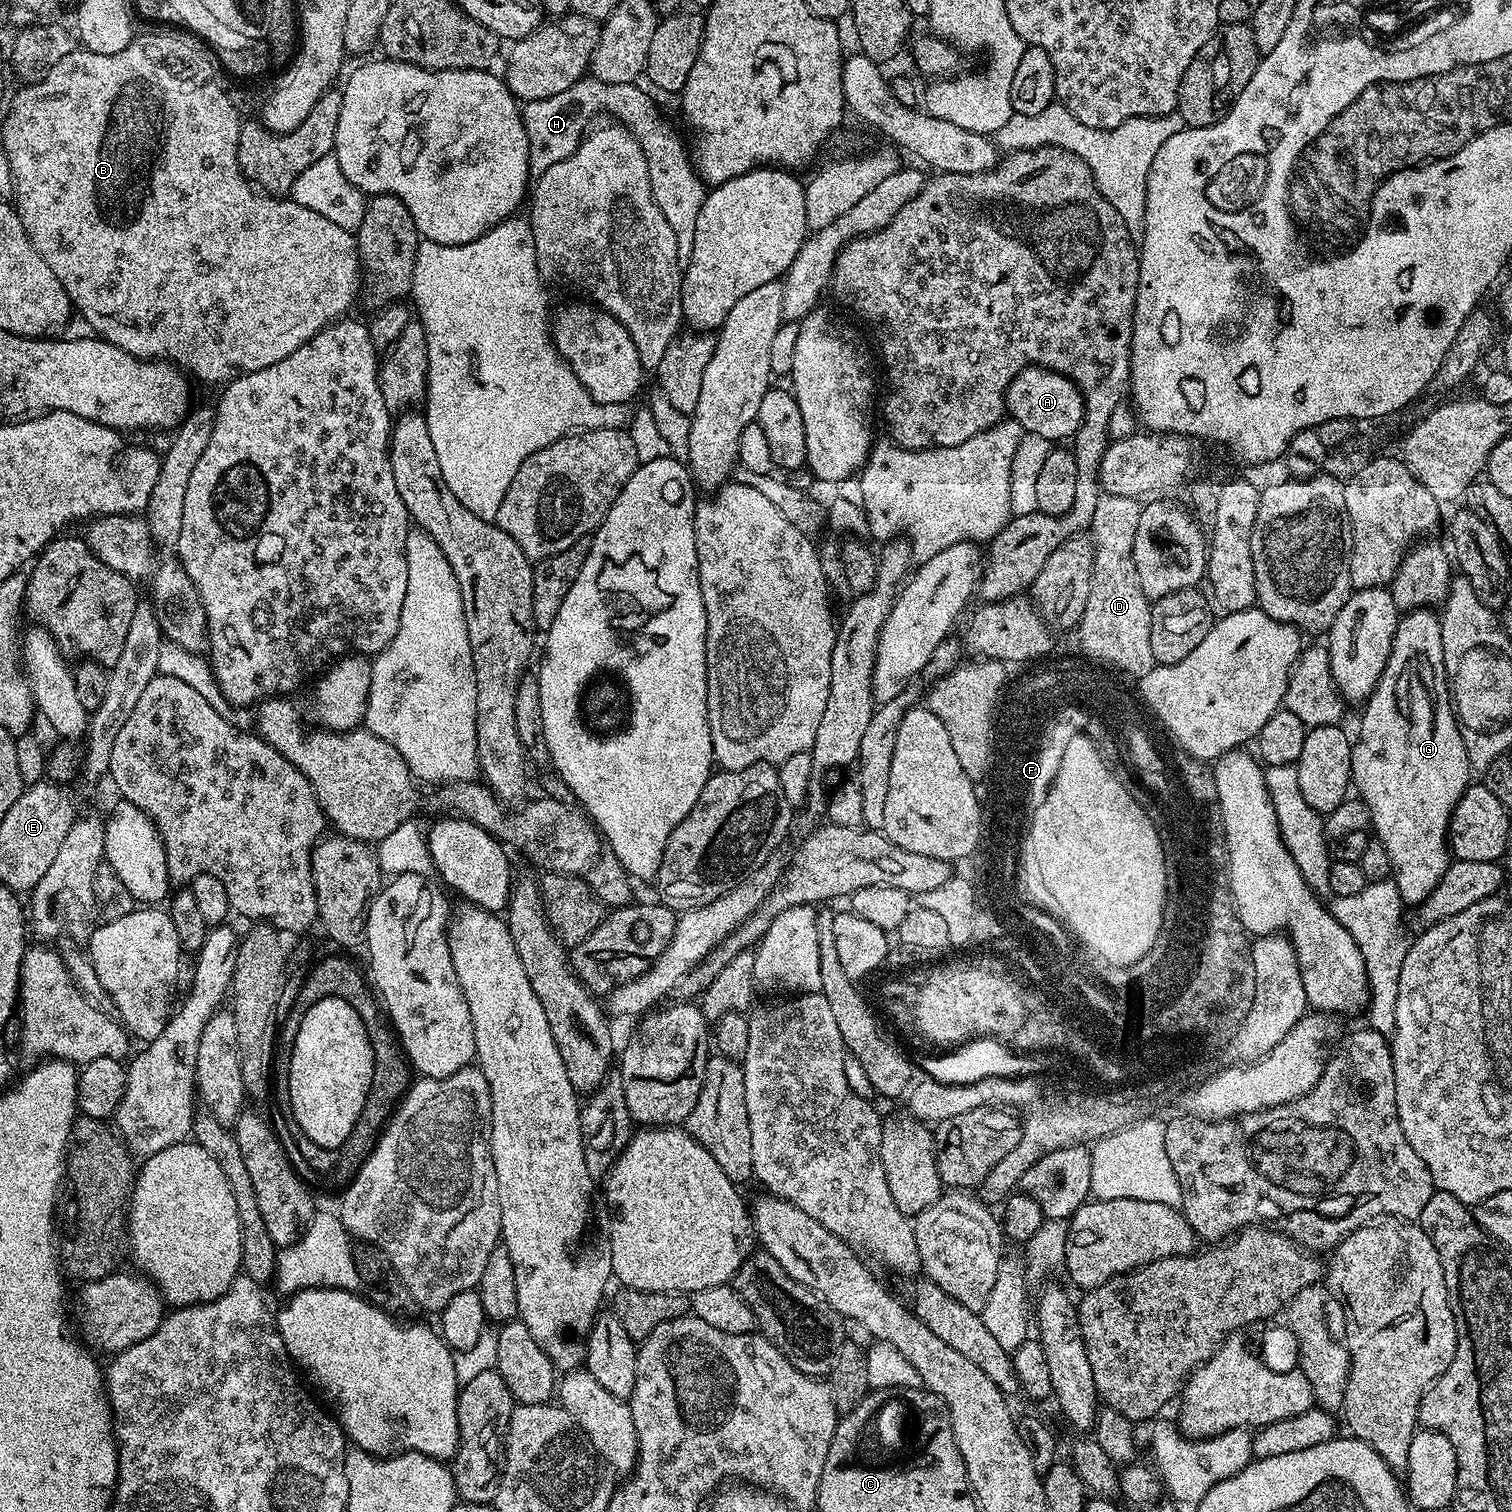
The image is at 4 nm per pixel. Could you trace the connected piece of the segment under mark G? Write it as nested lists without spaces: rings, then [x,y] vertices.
[[[1417,608],[1415,612],[1401,615],[1386,670],[1382,670],[1382,678],[1363,708],[1360,733],[1354,736],[1352,745],[1351,787],[1368,809],[1371,831],[1386,850],[1386,858],[1390,858],[1390,879],[1396,884],[1403,903],[1418,906],[1431,894],[1434,886],[1438,886],[1442,874],[1446,874],[1450,863],[1448,827],[1452,811],[1470,783],[1466,746],[1462,742],[1456,716],[1452,713],[1452,698],[1448,695],[1442,630],[1435,611]]]

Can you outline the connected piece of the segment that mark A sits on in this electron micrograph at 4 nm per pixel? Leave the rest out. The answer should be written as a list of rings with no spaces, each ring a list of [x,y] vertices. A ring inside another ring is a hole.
[[[1023,368],[1010,382],[1004,402],[1007,415],[1021,424],[1025,433],[1041,435],[1051,442],[1064,442],[1067,436],[1068,439],[1075,437],[1084,417],[1084,399],[1075,382],[1048,368]]]

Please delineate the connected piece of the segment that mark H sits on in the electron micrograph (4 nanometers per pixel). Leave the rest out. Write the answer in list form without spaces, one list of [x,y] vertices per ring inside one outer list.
[[[585,78],[574,82],[570,90],[554,94],[554,98],[529,100],[523,105],[522,115],[526,126],[526,138],[530,142],[530,166],[528,175],[538,178],[554,162],[562,162],[574,154],[580,141],[586,135],[584,123],[592,120],[600,112],[600,104],[609,112],[613,121],[619,122],[632,133],[632,137],[642,146],[646,154],[646,166],[650,170],[650,186],[658,210],[666,214],[670,230],[674,230],[674,242],[678,242],[678,259],[686,262],[694,250],[694,226],[698,226],[698,210],[706,195],[706,185],[696,172],[689,149],[666,121],[660,117],[656,104],[639,88],[639,83],[612,85],[595,78]]]

